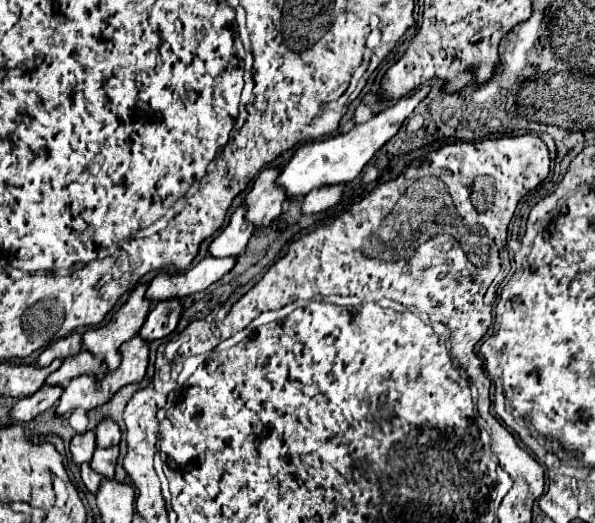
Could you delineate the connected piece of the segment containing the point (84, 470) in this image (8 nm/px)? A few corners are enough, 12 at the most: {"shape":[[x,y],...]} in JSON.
{"shape":[[81,467],[81,481],[95,495],[101,477],[89,467]]}

